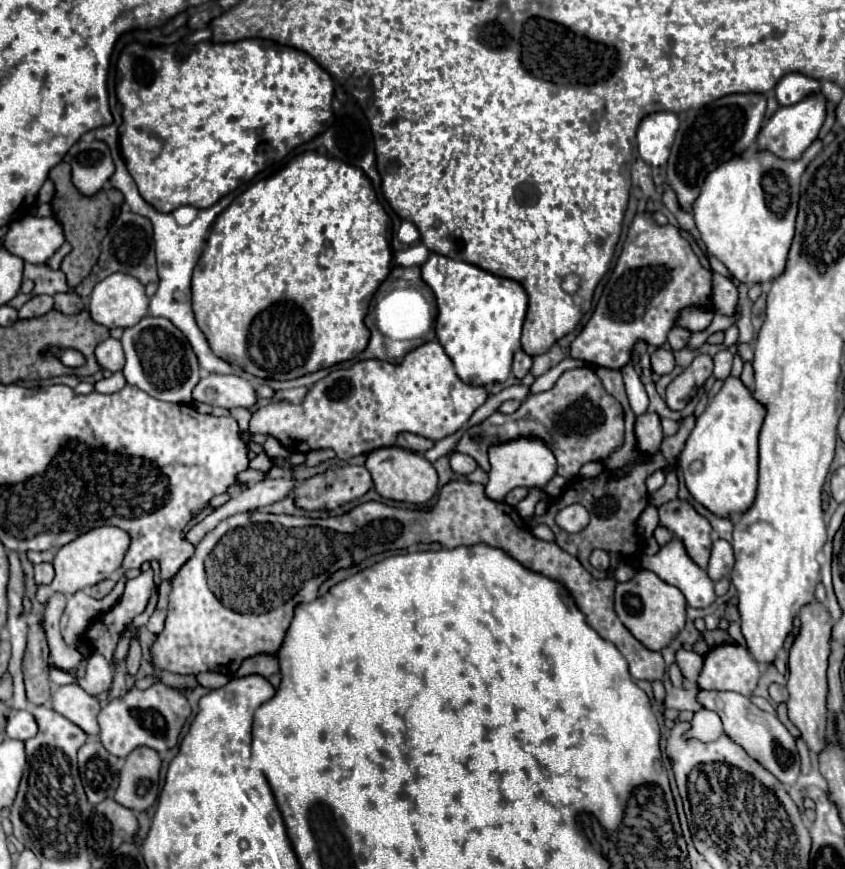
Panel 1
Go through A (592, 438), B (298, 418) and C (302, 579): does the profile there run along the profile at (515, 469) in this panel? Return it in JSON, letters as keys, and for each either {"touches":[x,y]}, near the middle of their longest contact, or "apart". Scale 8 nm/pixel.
{"A":{"touches":[517,438]},"B":"apart","C":{"touches":[491,498]}}

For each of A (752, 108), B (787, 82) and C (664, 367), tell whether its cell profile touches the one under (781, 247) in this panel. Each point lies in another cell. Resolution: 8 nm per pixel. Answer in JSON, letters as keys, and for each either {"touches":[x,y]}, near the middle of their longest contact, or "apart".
{"A":{"touches":[713,170]},"B":"apart","C":"apart"}

